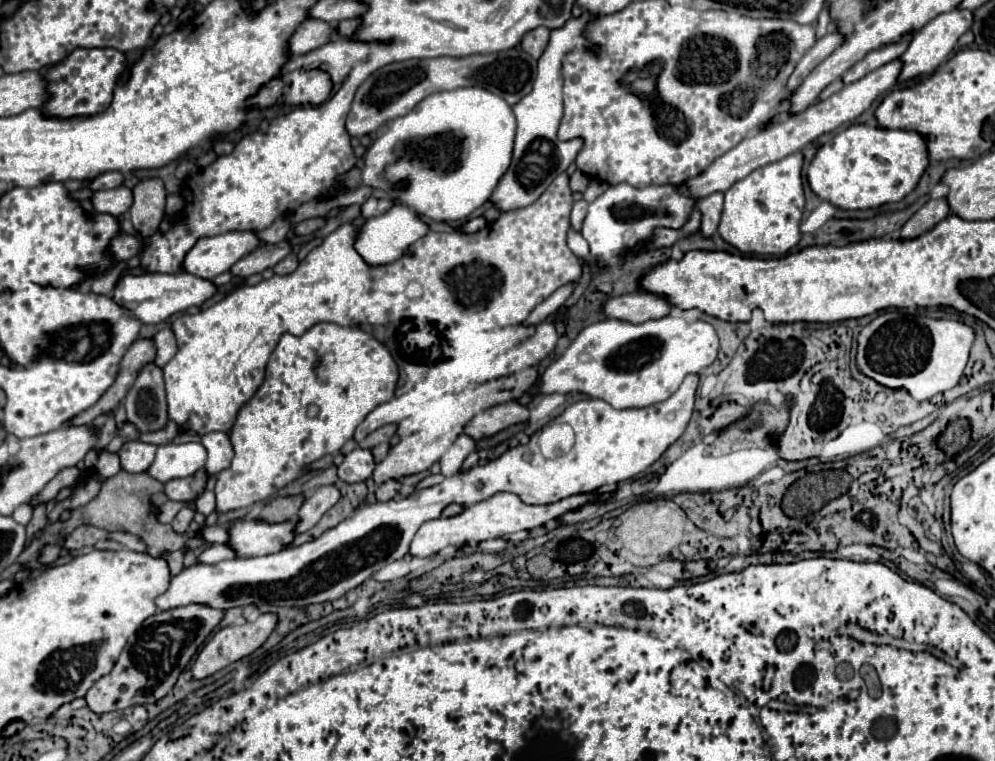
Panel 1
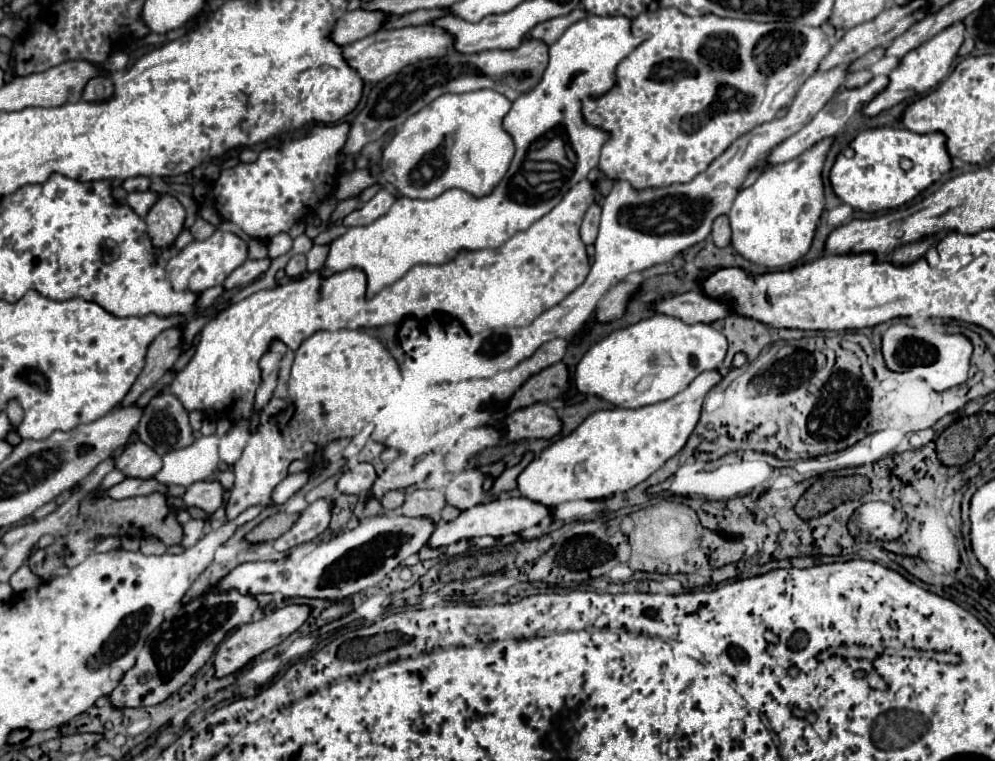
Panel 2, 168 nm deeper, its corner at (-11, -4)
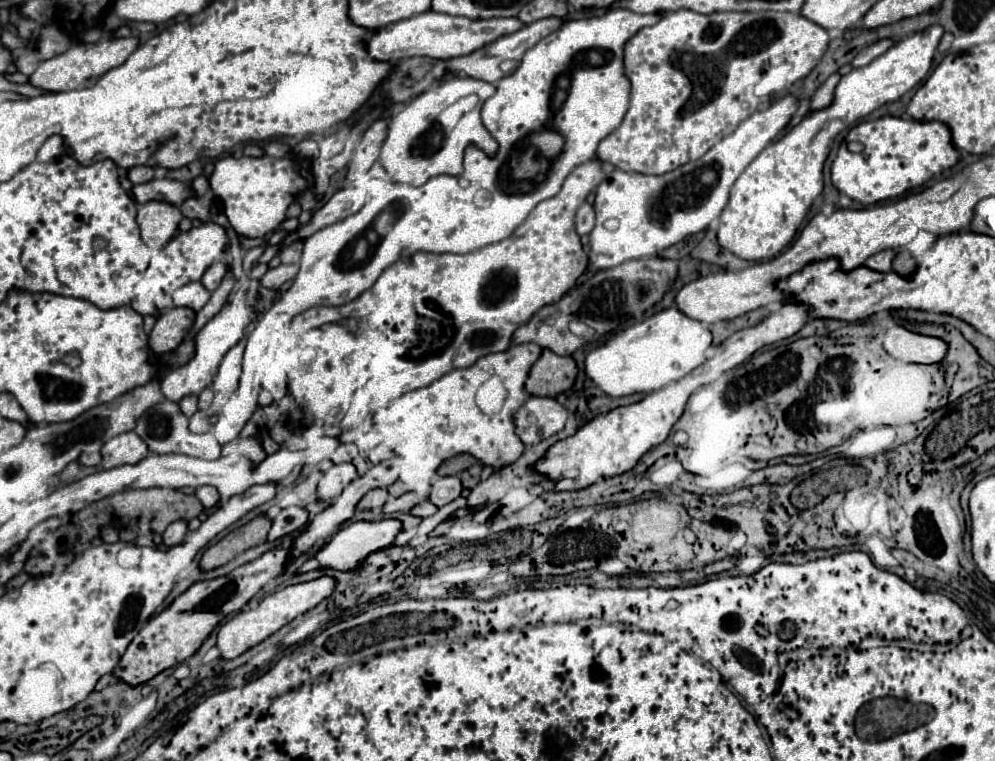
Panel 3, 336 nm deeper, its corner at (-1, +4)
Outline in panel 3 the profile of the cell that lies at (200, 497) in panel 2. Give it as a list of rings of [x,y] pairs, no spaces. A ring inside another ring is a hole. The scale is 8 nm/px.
[[[205,485],[205,487],[199,487],[197,489],[197,497],[199,497],[199,501],[207,507],[207,509],[211,509],[211,507],[215,507],[217,503],[219,503],[219,491],[215,489],[215,487],[209,487],[209,485]]]

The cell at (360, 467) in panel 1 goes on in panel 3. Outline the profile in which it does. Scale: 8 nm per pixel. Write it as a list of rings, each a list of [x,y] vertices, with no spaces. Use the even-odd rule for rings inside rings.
[[[351,463],[333,465],[319,481],[317,501],[333,501],[341,495],[341,491],[357,477],[357,471]]]

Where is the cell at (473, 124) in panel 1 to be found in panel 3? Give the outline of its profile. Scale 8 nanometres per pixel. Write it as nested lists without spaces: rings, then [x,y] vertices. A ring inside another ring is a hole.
[[[453,77],[445,79],[445,83],[439,83],[437,87],[431,87],[425,91],[425,95],[417,95],[417,99],[411,99],[389,123],[389,133],[381,149],[381,165],[391,173],[391,177],[399,183],[407,183],[413,187],[419,187],[427,183],[435,175],[461,175],[463,171],[463,151],[469,143],[475,143],[479,149],[483,149],[487,155],[493,155],[497,151],[495,139],[489,135],[489,131],[481,123],[481,105],[495,93],[495,85],[473,79],[473,77]],[[465,95],[479,95],[479,105],[461,117],[461,121],[455,125],[451,135],[447,135],[441,143],[433,143],[427,139],[427,121],[435,119],[445,107],[453,105]]]

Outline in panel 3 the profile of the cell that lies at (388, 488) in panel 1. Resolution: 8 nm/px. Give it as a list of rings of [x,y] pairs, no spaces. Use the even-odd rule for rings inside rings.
[[[373,489],[363,497],[363,505],[365,505],[365,509],[377,509],[377,507],[385,505],[387,497],[389,497],[389,493],[385,489]]]

